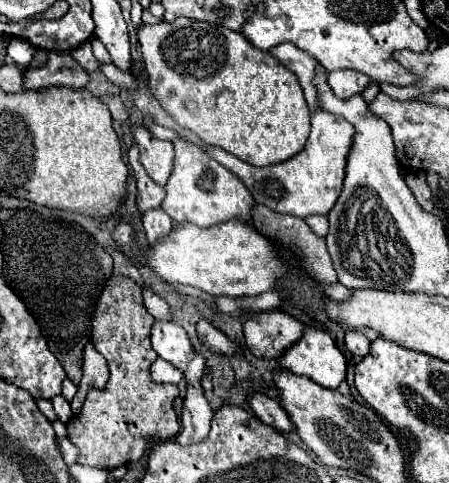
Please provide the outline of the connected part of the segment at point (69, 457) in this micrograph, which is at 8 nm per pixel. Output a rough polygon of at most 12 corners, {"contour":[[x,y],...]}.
{"contour":[[59,438],[59,450],[69,466],[77,462],[79,448]]}

